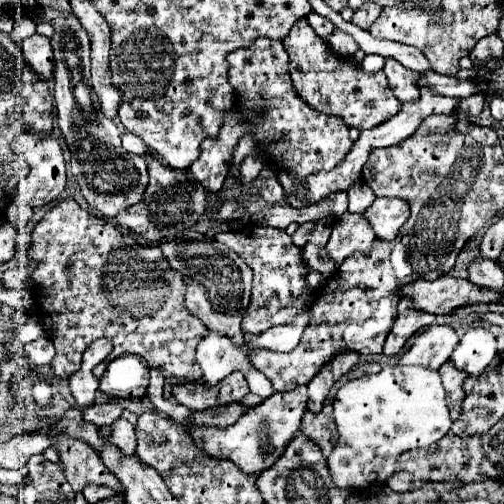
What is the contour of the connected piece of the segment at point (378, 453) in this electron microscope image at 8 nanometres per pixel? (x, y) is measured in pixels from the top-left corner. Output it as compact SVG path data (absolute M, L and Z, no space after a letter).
M420 365L387 366L379 374L349 380L333 398L333 416L339 442L327 462L339 488L383 484L393 474L401 452L435 444L451 428L439 372Z

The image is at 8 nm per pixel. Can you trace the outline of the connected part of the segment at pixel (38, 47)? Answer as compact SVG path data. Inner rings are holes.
M33 34L21 44L21 48L23 56L33 72L37 72L37 76L41 76L43 80L53 80L55 56L53 56L51 40L47 36Z

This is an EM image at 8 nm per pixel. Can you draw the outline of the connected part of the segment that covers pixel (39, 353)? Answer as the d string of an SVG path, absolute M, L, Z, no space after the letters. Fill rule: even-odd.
M41 336L37 338L35 342L27 344L25 346L25 352L31 360L33 366L39 366L39 364L49 364L49 360L55 356L55 348L53 348L53 342L47 338L47 336Z

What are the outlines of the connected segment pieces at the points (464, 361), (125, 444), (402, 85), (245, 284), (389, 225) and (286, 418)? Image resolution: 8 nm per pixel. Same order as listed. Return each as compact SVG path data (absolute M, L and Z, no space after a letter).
M471 326L451 354L451 362L467 374L483 372L497 354L497 338L485 326Z
M119 418L111 426L101 428L101 436L107 438L109 442L113 442L117 448L121 448L121 452L125 452L125 454L133 454L135 452L135 446L137 446L135 428L125 418Z
M391 56L385 58L383 71L387 76L392 93L401 102L418 101L420 92L417 88L417 80L421 76L419 72L404 67L401 62L397 62Z
M201 238L201 240L181 240L181 242L165 242L159 244L159 250L165 254L169 266L183 274L185 280L185 304L187 310L193 312L209 330L223 332L235 344L243 344L243 330L241 330L241 314L245 312L251 296L251 282L253 272L237 256L231 248L217 244L215 240Z
M377 198L365 212L377 238L393 240L401 224L409 218L409 204L399 198Z
M297 386L291 392L275 392L261 404L249 408L233 426L229 428L193 428L193 440L197 448L211 458L227 458L235 462L247 474L259 474L261 470L273 466L281 456L287 442L295 436L301 426L301 418L307 410L307 386Z

